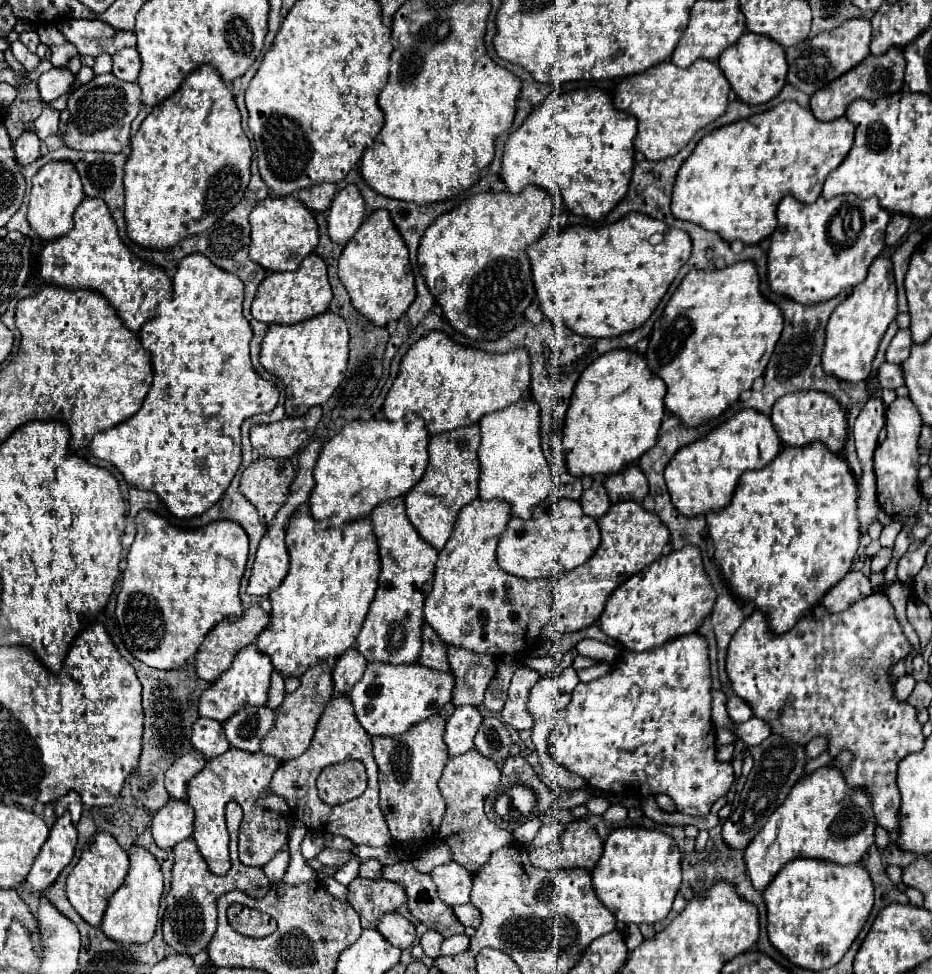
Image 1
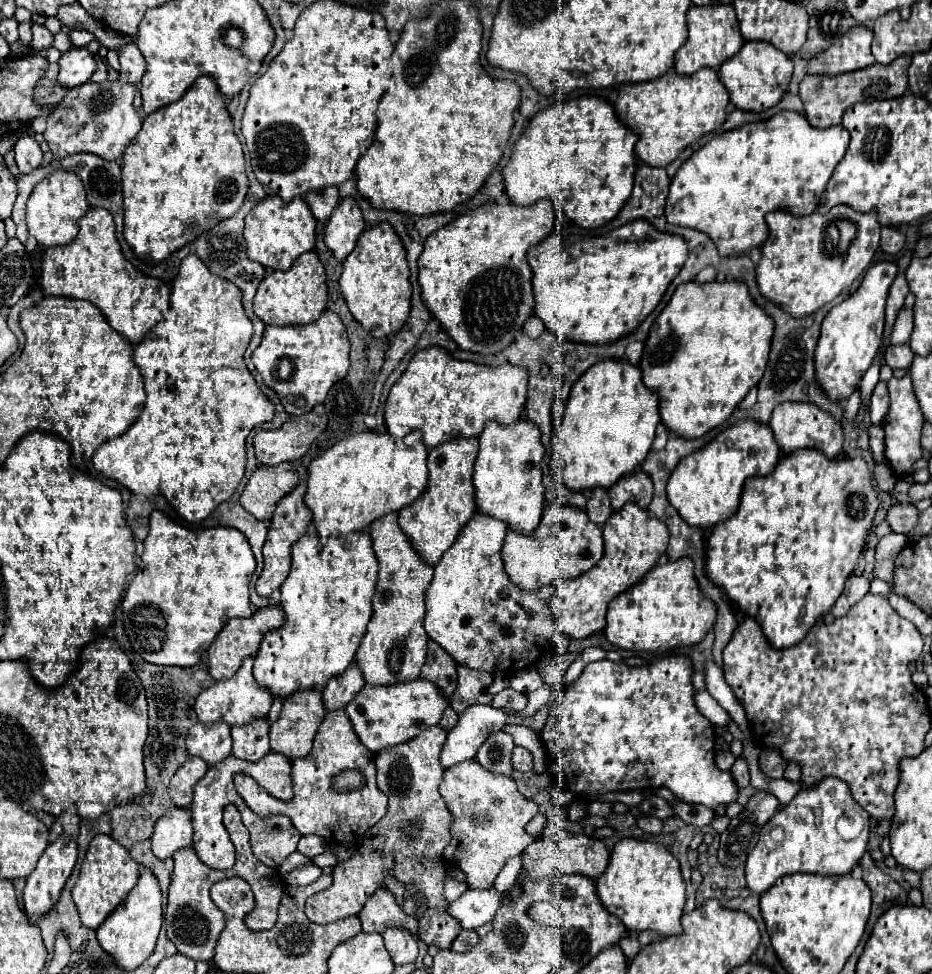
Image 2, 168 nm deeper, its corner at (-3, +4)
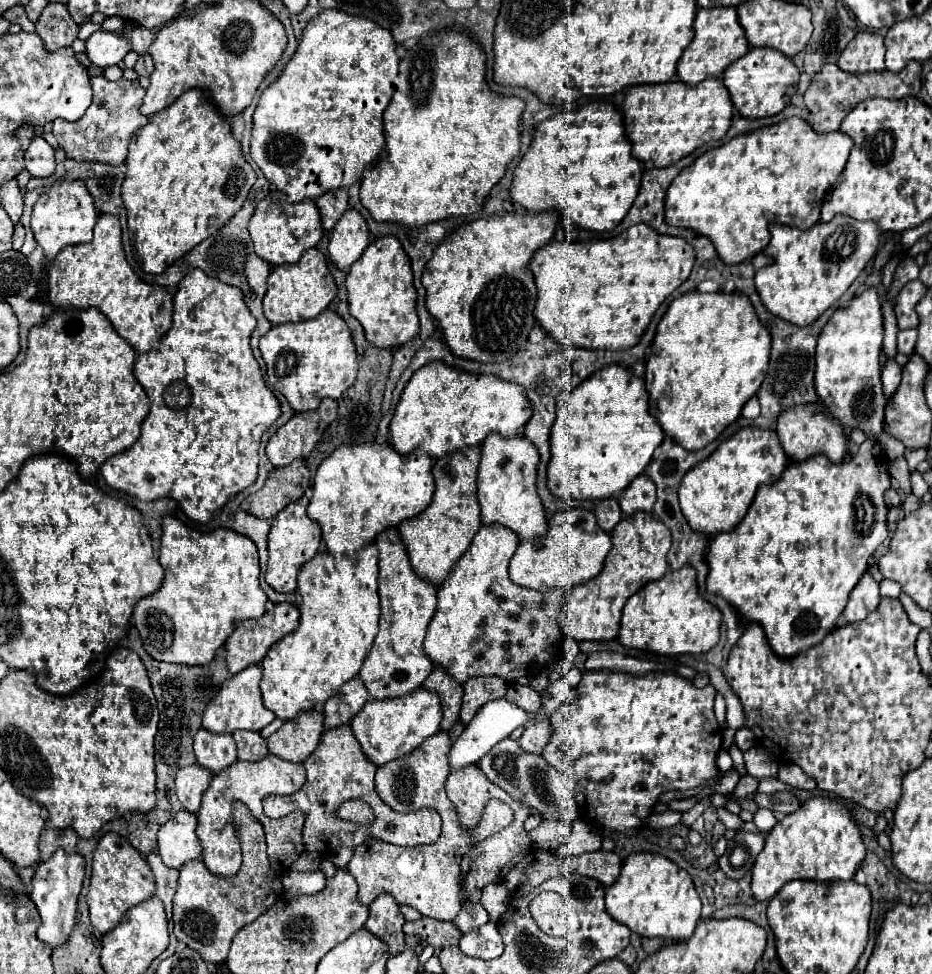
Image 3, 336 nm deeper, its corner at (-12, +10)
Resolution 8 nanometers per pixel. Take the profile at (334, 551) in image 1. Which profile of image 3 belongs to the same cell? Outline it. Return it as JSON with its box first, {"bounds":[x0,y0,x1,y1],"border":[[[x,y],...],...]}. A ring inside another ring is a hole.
{"bounds":[261,545,379,721],"border":[[[365,545],[357,553],[345,559],[331,557],[329,553],[317,553],[305,569],[299,571],[299,587],[297,593],[301,595],[301,621],[299,627],[277,641],[267,657],[261,663],[263,669],[263,679],[261,679],[261,693],[263,693],[263,705],[275,713],[277,719],[281,721],[291,721],[295,719],[301,711],[311,711],[311,709],[321,709],[323,703],[339,693],[339,687],[357,677],[371,645],[373,639],[379,631],[377,621],[379,621],[379,595],[377,595],[377,577],[379,577],[379,551],[377,547]]]}

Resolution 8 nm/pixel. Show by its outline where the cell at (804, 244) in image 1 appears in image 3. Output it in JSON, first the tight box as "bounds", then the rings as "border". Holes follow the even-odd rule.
{"bounds":[755,215,879,327],"border":[[[837,215],[831,223],[817,223],[807,231],[771,225],[771,241],[763,251],[769,263],[755,273],[761,303],[779,319],[799,327],[811,325],[867,267],[879,247],[879,235],[873,221],[857,221],[847,215]]]}

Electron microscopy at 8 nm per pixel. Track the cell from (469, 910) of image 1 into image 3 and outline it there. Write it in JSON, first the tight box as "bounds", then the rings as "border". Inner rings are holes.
{"bounds":[453,901,489,933],"border":[[[469,901],[469,905],[465,905],[461,909],[461,913],[457,913],[457,917],[453,919],[453,925],[461,931],[461,933],[469,933],[481,925],[485,925],[489,921],[489,915],[485,911],[485,907],[481,903],[473,903]]]}

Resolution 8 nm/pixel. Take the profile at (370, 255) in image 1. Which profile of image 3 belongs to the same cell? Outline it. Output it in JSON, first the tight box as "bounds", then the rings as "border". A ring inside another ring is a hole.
{"bounds":[347,237,419,349],"border":[[[395,237],[375,239],[359,261],[355,261],[347,273],[347,303],[351,315],[363,325],[365,337],[379,349],[397,349],[411,341],[419,333],[419,319],[415,311],[415,287],[413,271],[407,253]]]}

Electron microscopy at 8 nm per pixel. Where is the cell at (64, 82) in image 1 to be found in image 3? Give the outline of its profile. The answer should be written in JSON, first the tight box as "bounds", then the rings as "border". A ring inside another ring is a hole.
{"bounds":[87,31,131,67],"border":[[[95,31],[87,39],[87,57],[93,65],[111,67],[123,61],[123,57],[131,51],[131,43],[115,31]]]}

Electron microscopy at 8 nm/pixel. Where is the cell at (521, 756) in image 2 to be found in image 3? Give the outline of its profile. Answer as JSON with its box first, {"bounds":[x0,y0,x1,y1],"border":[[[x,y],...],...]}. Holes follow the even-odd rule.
{"bounds":[519,719,551,755],"border":[[[529,719],[525,723],[525,733],[519,739],[521,749],[525,749],[527,753],[535,753],[541,755],[545,745],[549,743],[551,737],[551,723],[549,721],[541,721],[541,719]]]}

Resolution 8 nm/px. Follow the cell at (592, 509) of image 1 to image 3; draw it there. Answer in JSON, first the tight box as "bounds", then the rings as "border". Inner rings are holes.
{"bounds":[595,497,623,533],"border":[[[609,497],[605,501],[599,501],[599,505],[595,509],[595,515],[597,515],[597,525],[603,531],[607,531],[607,533],[611,533],[613,527],[623,519],[623,513],[621,513],[619,503],[617,503],[615,497]]]}

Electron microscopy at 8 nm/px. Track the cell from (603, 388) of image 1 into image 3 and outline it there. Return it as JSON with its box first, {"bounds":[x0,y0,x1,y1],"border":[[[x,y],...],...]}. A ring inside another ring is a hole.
{"bounds":[547,365,665,501],"border":[[[607,365],[585,379],[577,389],[567,393],[565,399],[557,397],[556,417],[551,427],[551,461],[547,465],[547,487],[551,495],[577,501],[577,499],[607,499],[619,495],[627,485],[645,471],[653,451],[661,445],[665,433],[657,419],[649,413],[649,397],[643,379],[635,377],[627,367]]]}

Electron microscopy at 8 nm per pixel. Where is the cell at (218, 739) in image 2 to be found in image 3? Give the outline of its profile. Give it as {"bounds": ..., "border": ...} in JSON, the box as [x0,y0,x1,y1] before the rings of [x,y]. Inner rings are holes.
{"bounds":[195,729,237,775],"border":[[[199,729],[195,735],[195,757],[197,757],[197,765],[209,769],[213,775],[221,773],[223,769],[227,769],[229,765],[233,765],[237,761],[237,749],[235,749],[235,741],[233,735],[213,735],[205,729]]]}

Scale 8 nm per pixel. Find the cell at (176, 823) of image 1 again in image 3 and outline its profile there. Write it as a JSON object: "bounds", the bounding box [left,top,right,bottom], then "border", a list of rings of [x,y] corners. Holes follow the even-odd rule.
{"bounds":[159,811,201,869],"border":[[[179,811],[159,829],[159,855],[167,867],[181,869],[187,861],[201,857],[197,839],[197,819],[189,811]]]}

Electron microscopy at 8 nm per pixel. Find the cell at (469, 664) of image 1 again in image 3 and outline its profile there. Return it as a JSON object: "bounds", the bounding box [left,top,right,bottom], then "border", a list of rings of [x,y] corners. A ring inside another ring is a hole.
{"bounds":[459,677,507,725],"border":[[[473,677],[465,685],[465,695],[463,695],[463,707],[461,707],[461,717],[459,721],[463,725],[469,725],[473,715],[493,699],[503,699],[507,691],[507,683],[497,677]]]}

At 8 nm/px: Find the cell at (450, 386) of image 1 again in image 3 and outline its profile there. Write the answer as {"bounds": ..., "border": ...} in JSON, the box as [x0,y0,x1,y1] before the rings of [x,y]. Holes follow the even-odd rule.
{"bounds":[389,361,533,457],"border":[[[433,361],[413,373],[401,393],[395,415],[389,425],[389,443],[403,457],[419,457],[425,451],[429,457],[445,457],[463,447],[479,447],[489,433],[515,437],[533,409],[527,393],[513,381],[503,381],[495,375],[473,375]]]}

